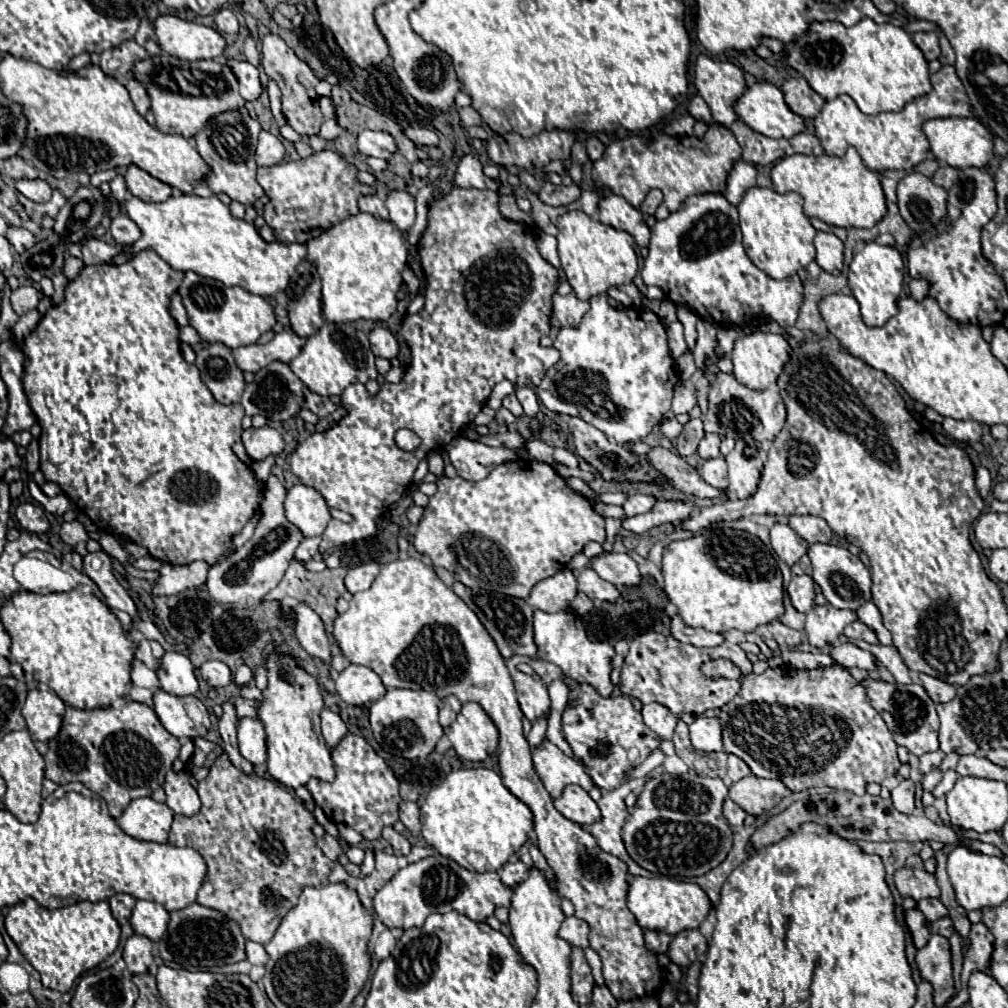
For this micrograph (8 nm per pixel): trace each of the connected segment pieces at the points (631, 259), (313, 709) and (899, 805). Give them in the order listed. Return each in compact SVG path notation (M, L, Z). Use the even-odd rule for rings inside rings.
M568 211L558 219L558 253L562 261L562 271L578 299L590 299L594 295L606 293L614 285L632 283L638 273L636 243L626 231L618 231L600 221L594 221L584 211Z
M274 643L266 647L266 671L268 671L268 689L264 689L264 701L258 707L260 721L264 723L268 737L268 773L280 785L296 789L306 785L310 779L334 781L334 763L330 749L324 743L320 733L320 711L324 707L322 693L312 675L298 667L292 657L272 653Z
M910 779L900 781L890 793L892 793L894 807L900 813L912 813L914 811L914 783Z

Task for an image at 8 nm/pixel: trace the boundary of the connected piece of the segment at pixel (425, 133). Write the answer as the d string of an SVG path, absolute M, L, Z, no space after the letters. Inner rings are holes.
M408 127L404 129L404 133L418 145L418 147L428 147L428 145L438 145L438 135L430 129L424 127Z

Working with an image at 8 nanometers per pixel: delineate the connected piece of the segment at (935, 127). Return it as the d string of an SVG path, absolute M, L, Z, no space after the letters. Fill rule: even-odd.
M946 117L946 119L930 119L924 123L924 133L930 141L930 149L938 161L954 169L968 169L968 167L986 167L994 157L994 143L992 133L978 123L974 117Z

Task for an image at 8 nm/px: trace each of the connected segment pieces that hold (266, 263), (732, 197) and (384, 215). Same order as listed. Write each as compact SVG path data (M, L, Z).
M132 195L122 203L122 211L138 225L142 235L132 247L113 258L116 265L144 249L152 249L176 271L194 271L202 277L218 279L224 285L240 285L250 293L274 297L286 289L296 265L306 255L304 245L266 243L252 223L232 217L230 209L216 195L180 195L168 197L162 203L146 203Z
M744 159L736 161L730 175L728 175L728 187L724 191L724 197L732 203L738 205L742 201L742 197L746 195L748 189L756 187L756 165L748 163Z
M370 195L370 197L360 197L358 201L358 207L362 213L370 213L372 217L380 219L380 221L388 221L388 209L384 205L382 199L378 199L376 195Z

